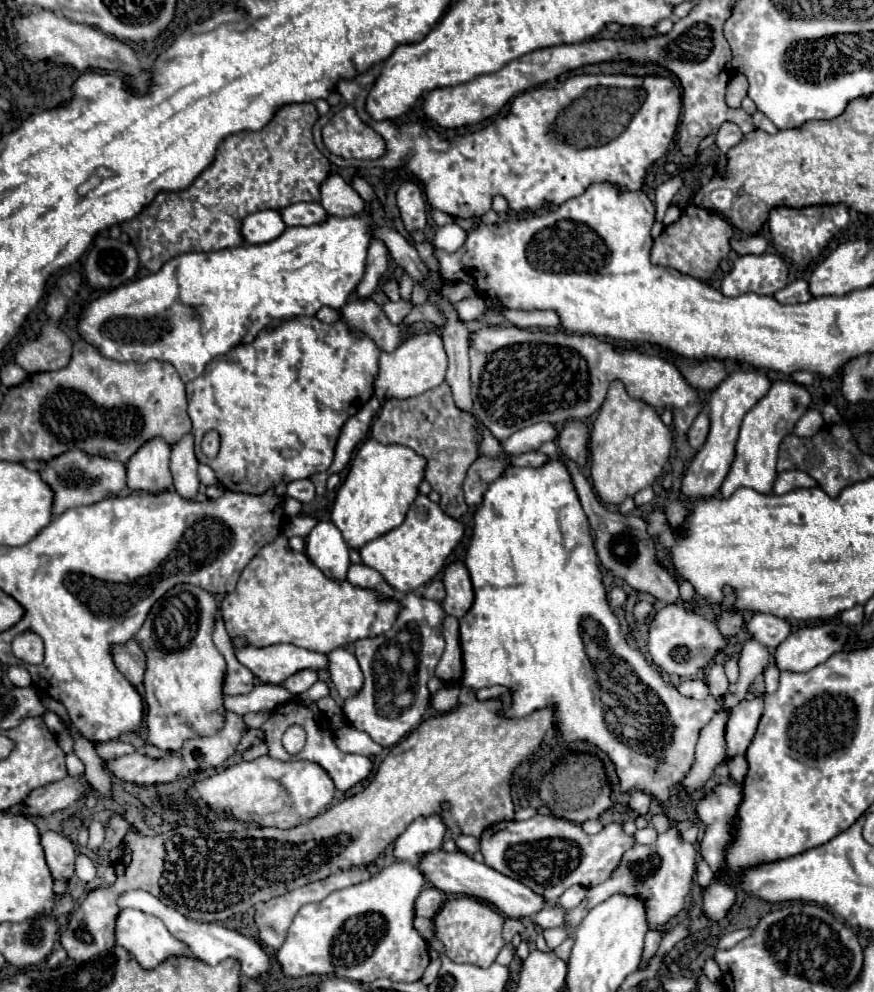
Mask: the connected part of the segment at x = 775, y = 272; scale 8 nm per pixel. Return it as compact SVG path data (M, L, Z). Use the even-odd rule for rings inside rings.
M777 253L743 255L735 261L729 275L723 277L721 291L727 297L739 297L745 293L775 295L787 285L789 267Z

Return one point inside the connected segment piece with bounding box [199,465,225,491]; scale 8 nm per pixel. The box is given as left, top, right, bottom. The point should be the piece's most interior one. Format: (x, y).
(207, 476)

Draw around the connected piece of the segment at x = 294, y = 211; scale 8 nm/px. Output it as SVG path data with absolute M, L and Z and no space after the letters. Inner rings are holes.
M295 203L281 209L281 215L285 225L303 225L303 227L323 223L329 217L327 211L321 207L321 203Z

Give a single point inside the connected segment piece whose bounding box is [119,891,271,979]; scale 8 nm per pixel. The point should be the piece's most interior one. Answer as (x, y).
(210, 942)

